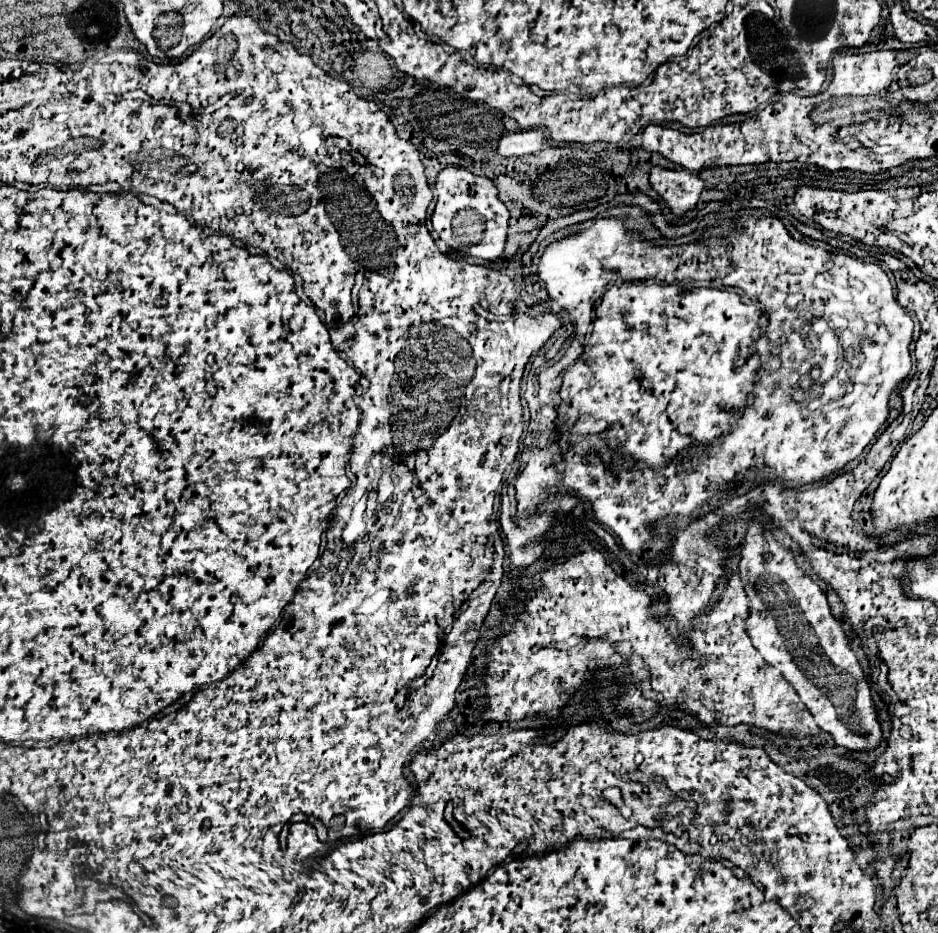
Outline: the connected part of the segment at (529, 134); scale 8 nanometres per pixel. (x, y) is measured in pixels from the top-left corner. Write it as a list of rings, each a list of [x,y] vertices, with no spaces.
[[[539,128],[535,130],[523,130],[523,132],[513,132],[505,134],[499,140],[497,152],[501,156],[523,156],[523,154],[533,154],[545,144],[543,132]]]

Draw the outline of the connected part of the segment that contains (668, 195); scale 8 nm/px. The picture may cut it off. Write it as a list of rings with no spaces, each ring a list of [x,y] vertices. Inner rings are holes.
[[[655,166],[651,170],[649,182],[651,188],[679,218],[697,206],[703,192],[703,180],[687,170],[665,170]]]

